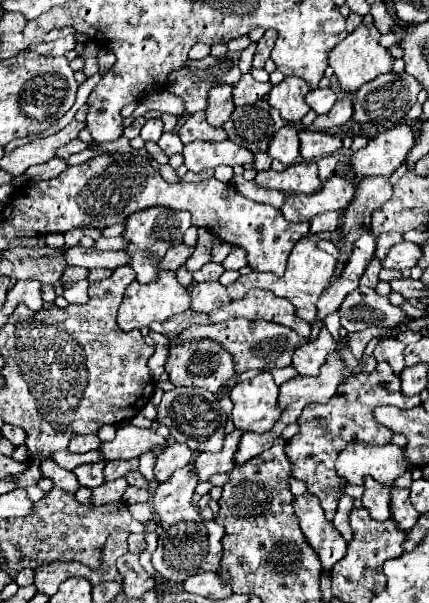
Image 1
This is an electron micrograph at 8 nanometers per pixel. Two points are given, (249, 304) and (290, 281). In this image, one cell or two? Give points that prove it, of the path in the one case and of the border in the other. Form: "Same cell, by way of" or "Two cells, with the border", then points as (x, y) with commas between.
Two cells, with the border (231, 299), (242, 299), (244, 295), (247, 295), (248, 291), (255, 288), (272, 291), (274, 295), (290, 301), (295, 307), (296, 315), (312, 325)

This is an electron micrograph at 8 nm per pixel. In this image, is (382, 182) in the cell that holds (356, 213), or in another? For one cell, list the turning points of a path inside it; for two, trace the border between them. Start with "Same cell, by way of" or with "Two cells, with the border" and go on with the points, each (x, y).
Same cell, by way of (359, 203)

